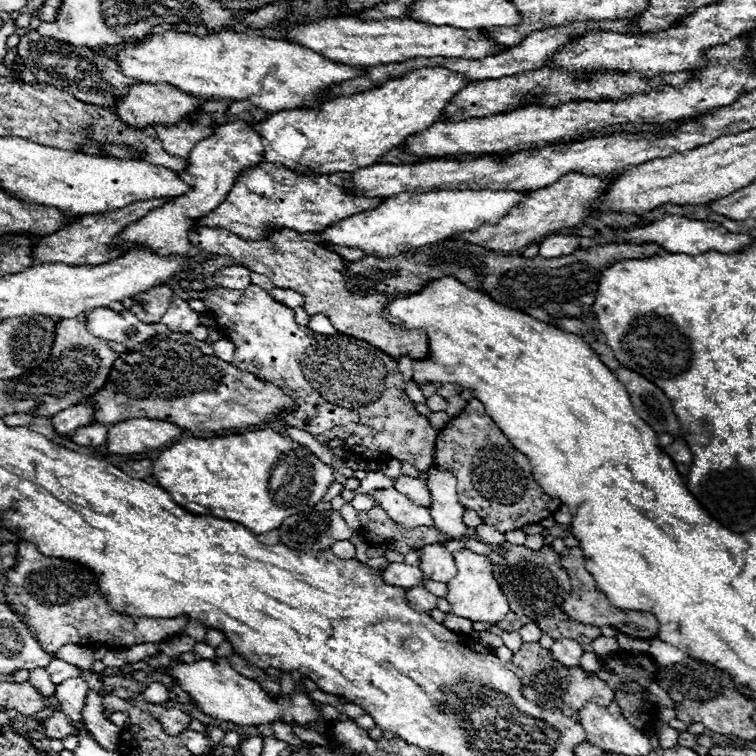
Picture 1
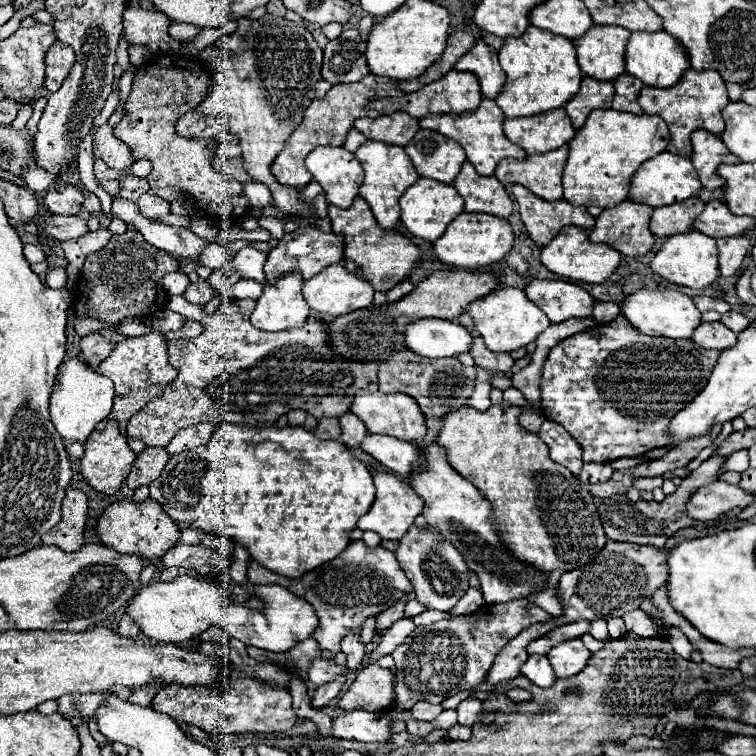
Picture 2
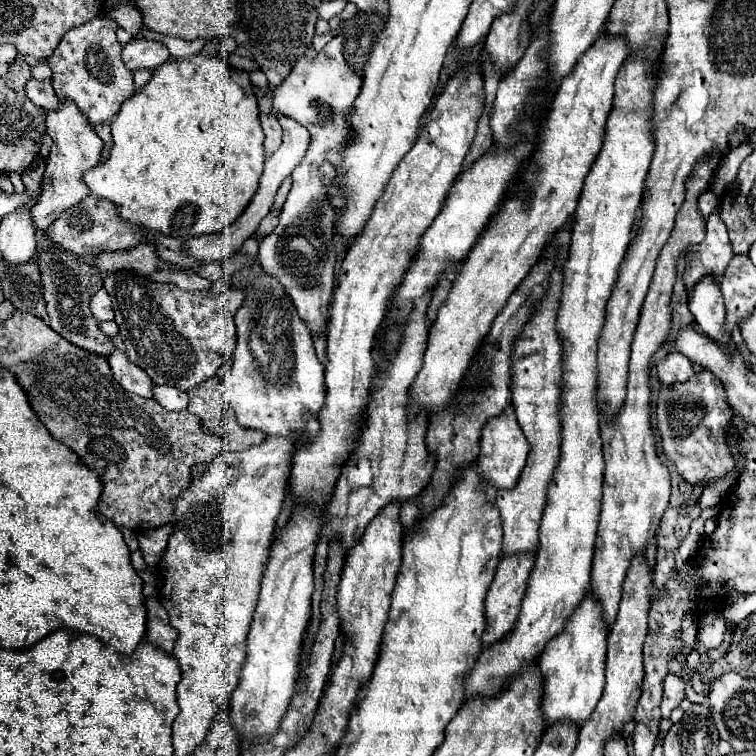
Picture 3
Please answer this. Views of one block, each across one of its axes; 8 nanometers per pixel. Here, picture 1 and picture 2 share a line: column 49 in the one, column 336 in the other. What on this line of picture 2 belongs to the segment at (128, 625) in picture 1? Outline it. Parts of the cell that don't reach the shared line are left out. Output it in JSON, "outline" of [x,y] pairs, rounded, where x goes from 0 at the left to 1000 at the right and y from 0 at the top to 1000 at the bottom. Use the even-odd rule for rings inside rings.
{"outline":[[[479,714],[463,717],[460,725],[450,735],[405,757],[394,767],[357,757],[349,749],[331,741],[328,743],[328,767],[333,772],[370,772],[370,775],[381,778],[386,786],[392,786],[394,791],[410,796],[423,817],[421,833],[413,839],[413,844],[418,844],[418,849],[426,860],[437,860],[437,862],[450,860],[450,847],[460,836],[476,839],[479,825],[487,815],[508,810],[508,804],[519,802],[529,788],[545,783],[545,772],[537,765],[537,759],[532,757],[532,751],[526,749],[521,730],[508,728],[503,722],[487,725],[487,722],[481,722]]]}

